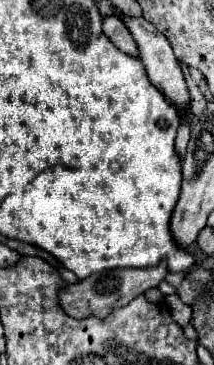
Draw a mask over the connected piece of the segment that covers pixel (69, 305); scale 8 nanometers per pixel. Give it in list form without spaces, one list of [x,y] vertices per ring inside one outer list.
[[[163,263],[157,267],[147,267],[147,269],[111,269],[111,271],[93,273],[87,279],[61,289],[59,305],[69,317],[75,317],[75,319],[85,319],[91,315],[97,319],[105,319],[109,313],[113,313],[119,307],[125,307],[129,301],[133,301],[147,289],[157,287],[159,281],[165,279],[165,275],[167,275],[167,267]]]

